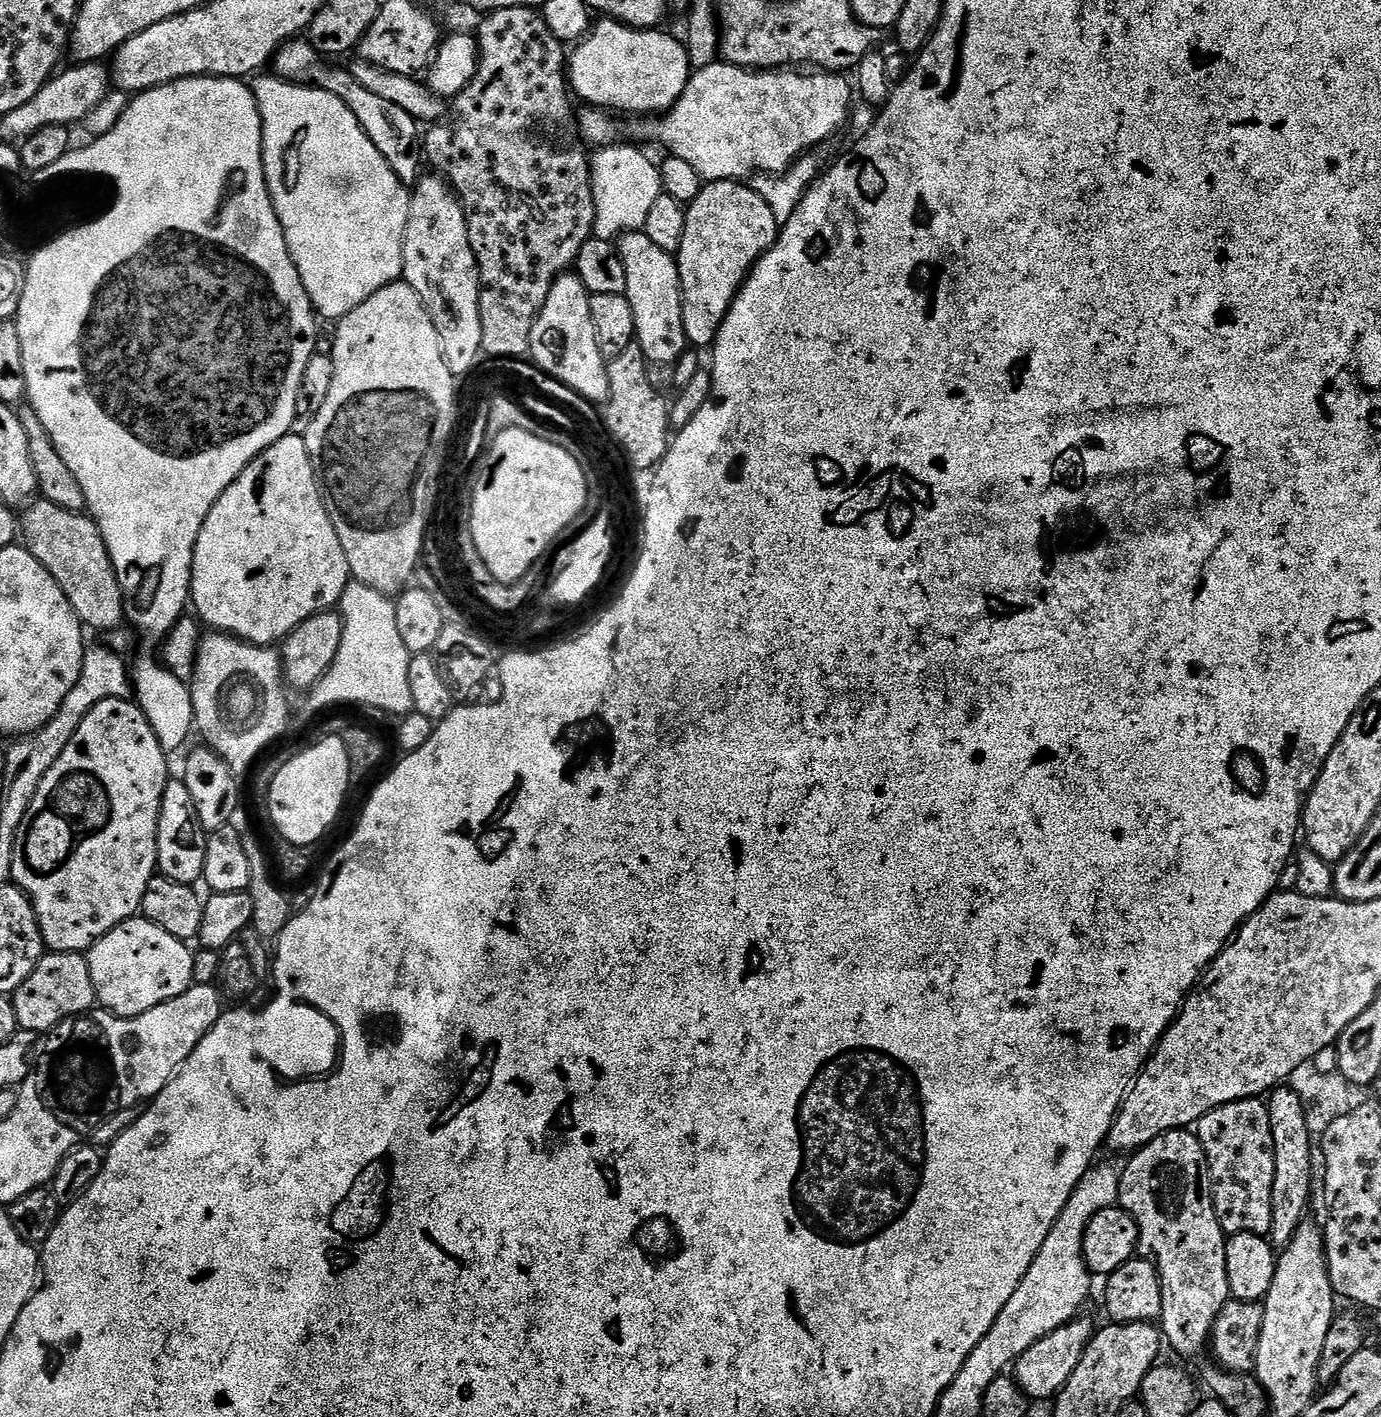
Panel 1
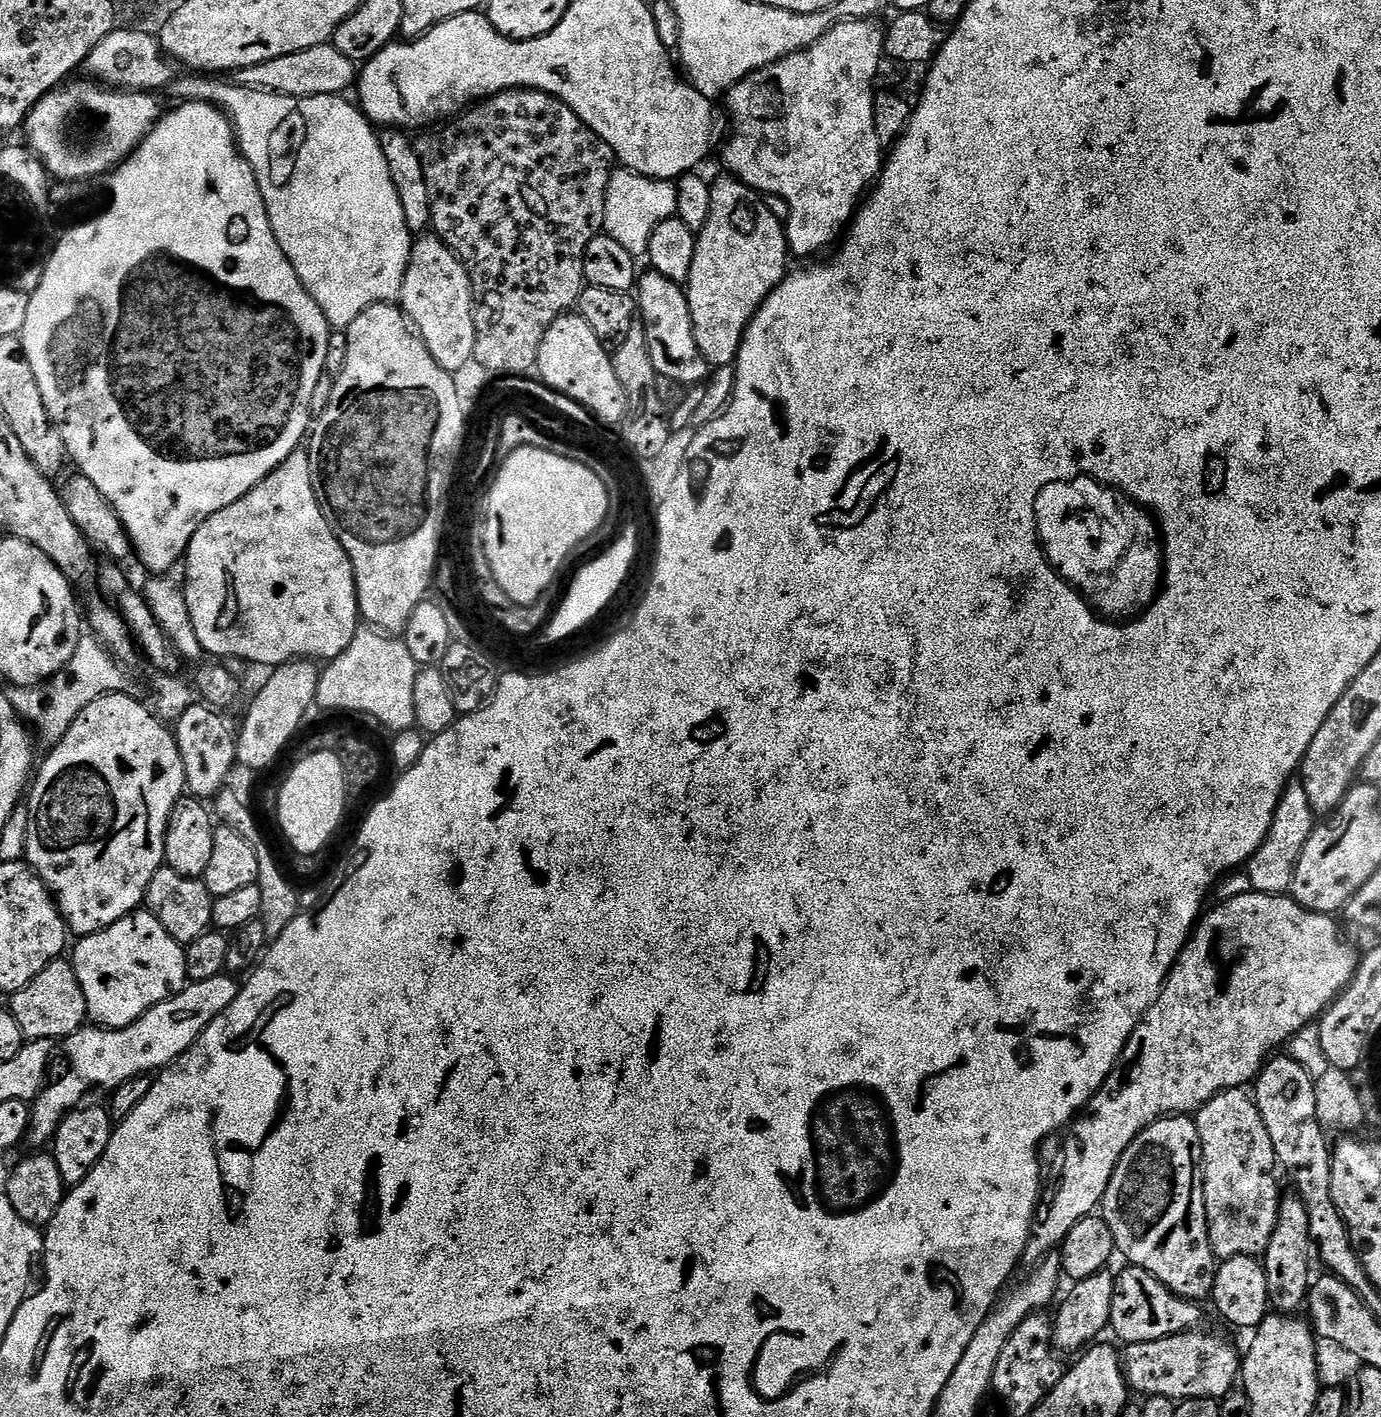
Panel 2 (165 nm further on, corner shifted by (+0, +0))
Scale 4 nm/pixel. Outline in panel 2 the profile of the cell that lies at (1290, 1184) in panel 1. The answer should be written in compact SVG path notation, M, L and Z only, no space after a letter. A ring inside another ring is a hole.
M1297 1194L1285 1195L1280 1201L1278 1222L1274 1228L1274 1234L1270 1234L1270 1246L1266 1246L1262 1263L1266 1270L1266 1286L1268 1287L1269 1305L1280 1314L1296 1314L1299 1308L1305 1307L1309 1299L1309 1289L1313 1285L1312 1260L1314 1264L1314 1245L1310 1234L1310 1214L1306 1212L1306 1206L1302 1198Z

